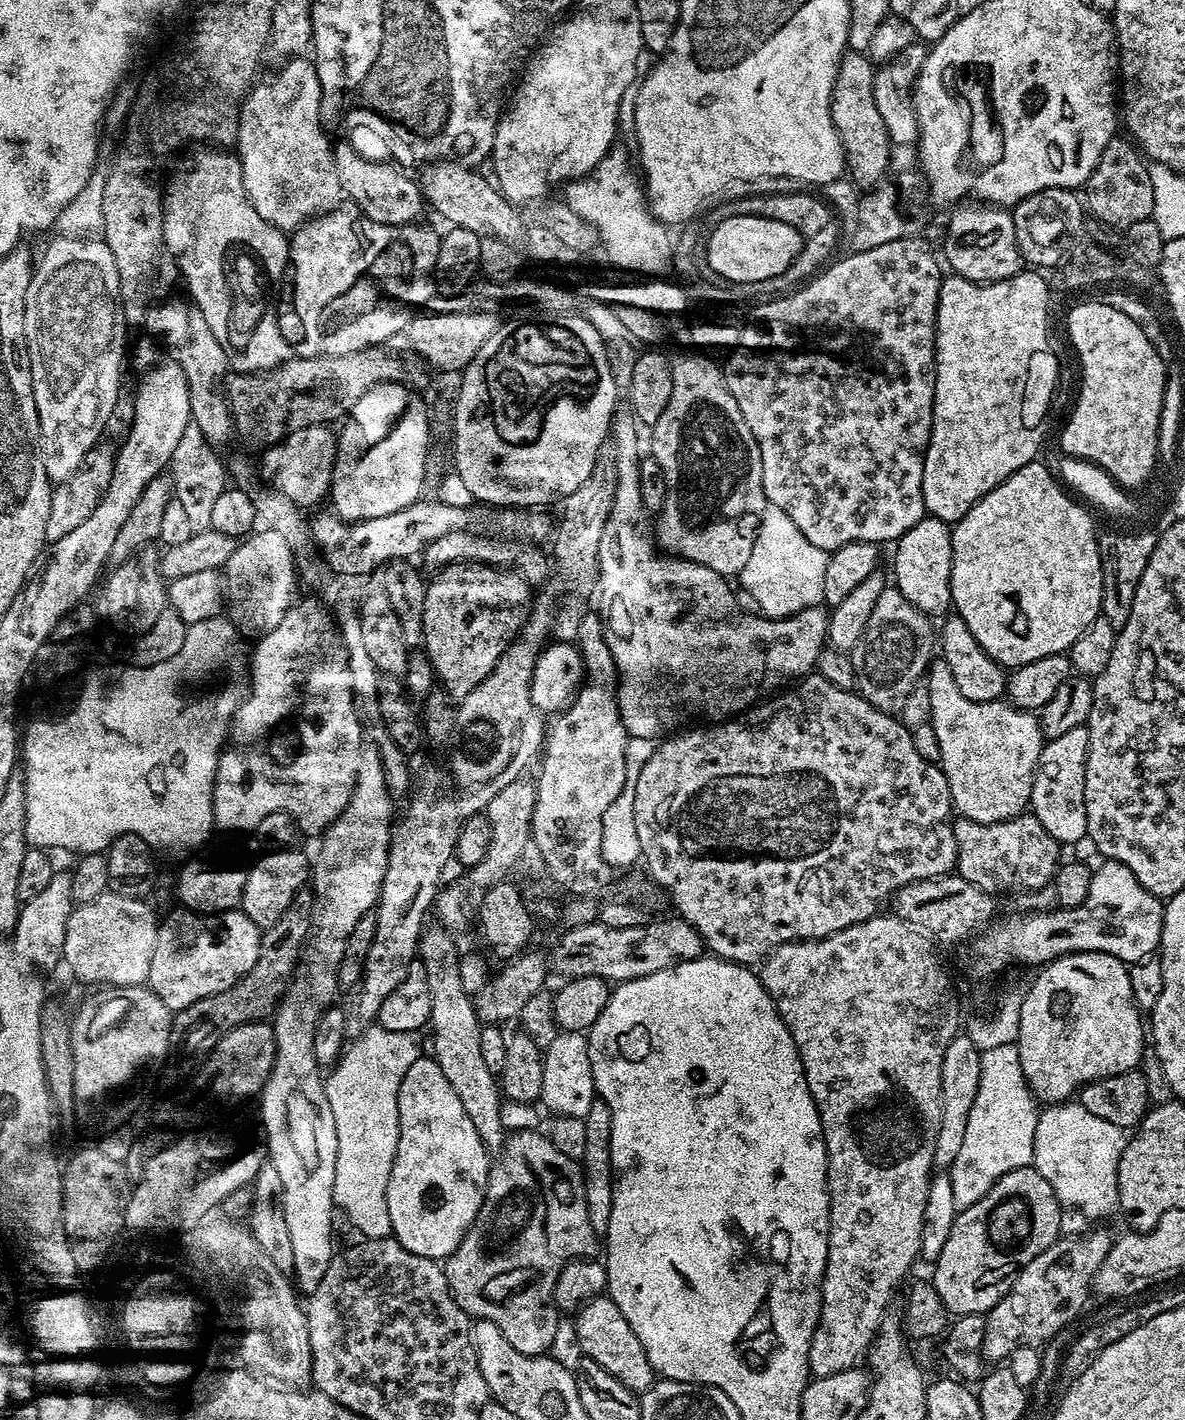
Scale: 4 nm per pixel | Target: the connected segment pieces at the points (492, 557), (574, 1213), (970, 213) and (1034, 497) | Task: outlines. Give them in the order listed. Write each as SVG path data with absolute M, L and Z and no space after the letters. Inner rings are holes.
M475 531L455 532L454 534L442 534L442 538L434 538L424 547L422 553L423 567L429 568L429 573L435 574L442 568L448 568L451 564L491 564L493 568L503 568L517 572L530 586L537 586L548 576L550 560L544 557L543 547L532 542L521 542L516 538L500 538L504 540L491 540L488 536L478 536Z
M536 1130L513 1131L505 1139L503 1148L491 1161L488 1169L488 1189L470 1230L465 1234L460 1245L448 1255L447 1260L442 1264L444 1276L448 1279L448 1289L452 1291L452 1297L458 1302L461 1310L470 1318L494 1322L494 1326L498 1326L498 1330L506 1338L506 1342L510 1342L510 1346L514 1346L514 1350L527 1356L543 1356L549 1351L548 1347L555 1342L556 1331L559 1330L560 1319L562 1319L554 1302L554 1286L558 1282L558 1274L562 1274L564 1267L572 1260L595 1257L597 1255L596 1240L598 1240L594 1226L590 1226L590 1210L586 1210L583 1167L577 1161L566 1158L566 1154L562 1154L562 1150L555 1148L547 1135L539 1136L540 1134Z
M983 202L973 203L973 208L964 208L968 206L960 206L955 209L956 212L952 217L948 220L948 229L944 232L944 256L943 259L946 261L948 259L948 264L953 273L957 276L961 276L962 278L966 278L967 280L974 281L975 284L993 284L994 282L998 282L999 280L1005 280L1006 278L1010 278L1011 276L1016 276L1022 270L1022 261L1020 258L1020 251L1018 250L1018 242L1014 238L1014 222L1012 221L1011 211L1007 207L1004 206L993 206L991 204L986 204Z
M1033 462L1022 466L1010 478L1006 478L994 490L990 490L985 496L972 505L972 509L962 519L955 521L952 528L952 569L950 570L950 590L955 615L964 619L966 626L970 626L970 634L1005 669L1021 668L1030 662L1038 662L1038 658L1046 658L1050 654L1064 654L1071 648L1072 643L1094 622L1096 616L1101 615L1100 603L1102 602L1102 562L1100 561L1100 545L1098 543L1098 531L1092 525L1092 516L1089 509L1083 503L1075 504L1073 497L1062 487L1061 481L1055 475L1048 473L1048 468L1041 462Z

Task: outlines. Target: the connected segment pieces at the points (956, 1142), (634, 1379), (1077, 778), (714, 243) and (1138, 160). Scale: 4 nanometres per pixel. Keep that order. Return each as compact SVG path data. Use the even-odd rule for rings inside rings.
M958 1034L946 1046L946 1054L942 1054L942 1086L940 1087L940 1125L934 1142L933 1165L940 1170L951 1169L954 1158L958 1158L958 1150L962 1150L962 1137L966 1135L966 1118L970 1114L970 1106L974 1106L974 1094L978 1090L978 1077L982 1074L980 1066L980 1049L965 1034Z
M601 1294L587 1301L580 1311L575 1313L576 1344L583 1355L589 1356L602 1370L614 1374L622 1386L631 1392L643 1394L652 1387L658 1373L650 1366L650 1358L646 1358L646 1350L638 1342L638 1334L630 1330L630 1322L622 1318L622 1310L612 1300L611 1296Z
M1075 728L1058 738L1047 741L1040 749L1040 757L1036 763L1036 771L1032 774L1030 790L1030 812L1046 826L1046 834L1054 838L1057 844L1067 846L1082 841L1088 835L1086 826L1086 806L1084 805L1084 783L1086 782L1086 758L1088 757L1088 729Z
M734 215L726 218L726 222L711 225L710 231L706 268L728 279L731 285L783 277L787 268L798 258L805 241L805 237L800 236L794 226L761 216Z
M1113 138L1102 150L1098 166L1088 175L1086 191L1086 208L1104 224L1123 230L1134 222L1142 222L1151 217L1154 210L1154 186L1150 186L1148 164L1145 157L1137 150L1133 141L1128 138Z

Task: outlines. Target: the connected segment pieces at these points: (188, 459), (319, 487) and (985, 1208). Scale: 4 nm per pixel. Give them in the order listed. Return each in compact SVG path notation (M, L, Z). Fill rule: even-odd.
M192 420L187 424L168 467L174 498L182 503L193 532L206 532L211 529L211 511L214 510L215 499L228 486L227 467L225 464L223 466L215 452L215 447L209 443L198 422Z
M315 424L306 426L302 430L292 432L279 444L263 449L264 457L258 463L258 472L271 487L276 488L290 502L305 510L317 507L320 499L327 497L332 490L332 471L336 461L335 431L331 432L328 424Z
M1033 1166L1002 1174L974 1206L959 1209L954 1226L950 1226L950 1236L931 1265L930 1283L938 1290L938 1298L942 1298L948 1313L953 1317L987 1314L1011 1288L1013 1277L1024 1264L1042 1254L1060 1236L1061 1211L1061 1202L1050 1183Z

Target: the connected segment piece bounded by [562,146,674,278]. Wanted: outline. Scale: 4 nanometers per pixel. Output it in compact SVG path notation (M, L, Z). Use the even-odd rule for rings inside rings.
M613 146L613 148L604 155L602 162L598 162L598 166L594 166L594 170L592 172L589 172L587 176L579 176L577 180L567 181L567 183L563 185L562 191L564 191L564 193L562 193L562 199L566 206L570 206L570 208L574 210L575 214L578 214L584 222L588 222L597 232L599 243L602 245L602 249L604 248L604 256L613 264L614 267L616 267L616 270L619 270L624 274L639 274L644 278L664 278L669 275L672 266L674 239L672 240L671 234L668 233L671 232L669 225L662 223L661 220L657 220L656 217L652 215L652 209L646 199L646 192L642 187L641 179L637 175L635 177L632 174L632 164L628 161L628 152L626 149L620 148L620 146Z

